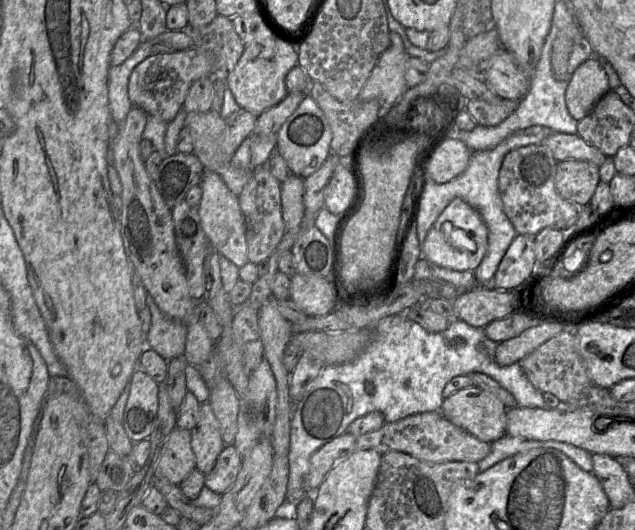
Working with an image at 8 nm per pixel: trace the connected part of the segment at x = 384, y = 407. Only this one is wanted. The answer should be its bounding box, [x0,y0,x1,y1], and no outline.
[287,313,551,502]

